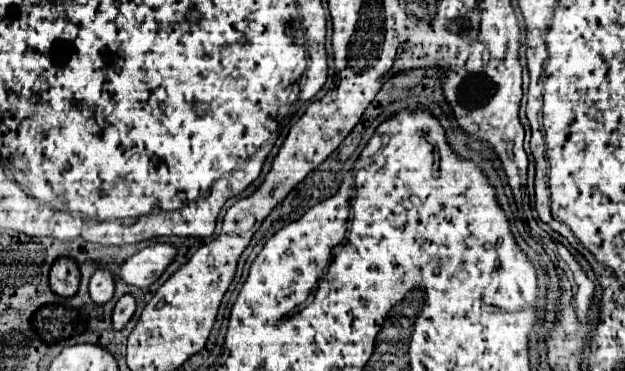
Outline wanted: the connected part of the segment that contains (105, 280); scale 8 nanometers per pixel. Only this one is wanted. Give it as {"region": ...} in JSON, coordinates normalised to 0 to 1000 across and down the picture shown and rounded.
{"region":[[[154,730],[144,752],[144,801],[150,817],[166,822],[182,795],[182,752],[173,730]]]}

